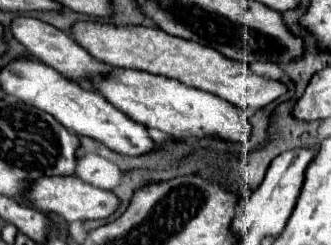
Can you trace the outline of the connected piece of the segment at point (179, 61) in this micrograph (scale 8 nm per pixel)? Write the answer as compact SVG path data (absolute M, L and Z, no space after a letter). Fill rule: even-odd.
M92 20L92 22L76 22L70 34L98 62L104 62L110 66L128 66L136 70L146 70L150 74L162 74L166 78L180 80L182 84L188 84L192 88L216 94L222 100L228 100L230 104L236 104L240 108L258 110L274 102L280 94L286 92L282 82L256 76L246 64L228 60L220 52L210 50L198 42L170 36L160 28L134 26L134 24L114 26L108 22Z

